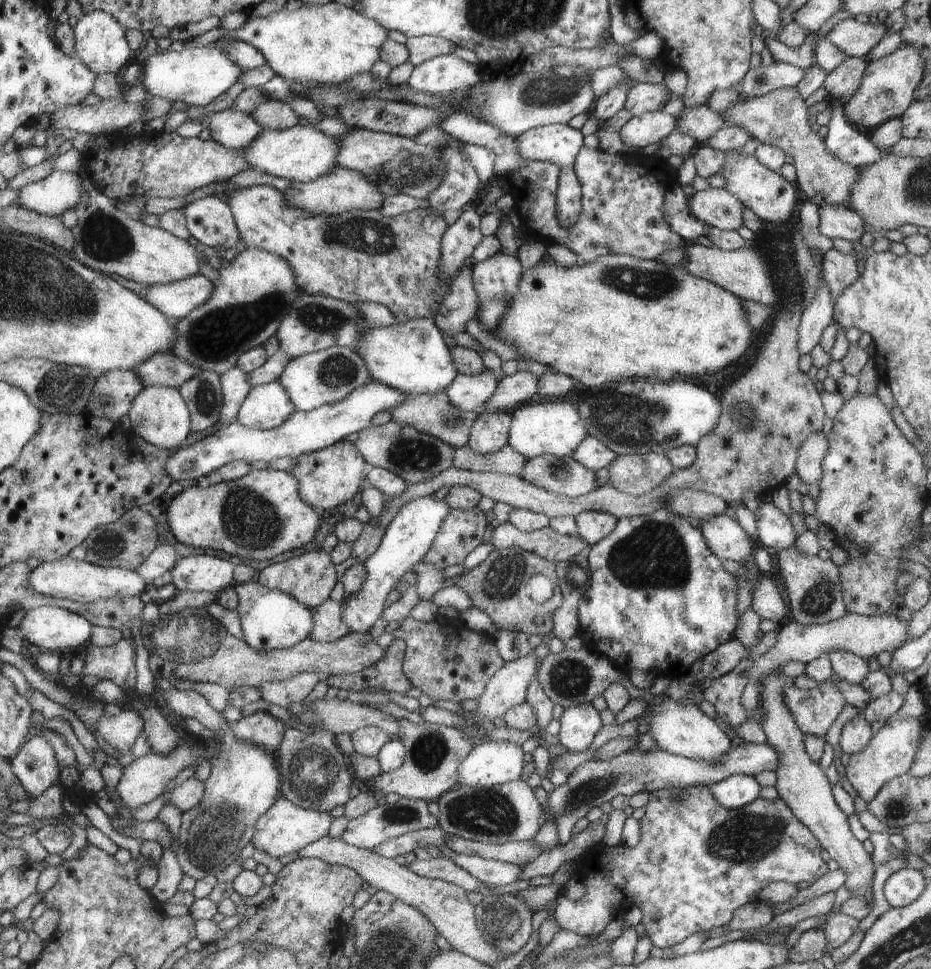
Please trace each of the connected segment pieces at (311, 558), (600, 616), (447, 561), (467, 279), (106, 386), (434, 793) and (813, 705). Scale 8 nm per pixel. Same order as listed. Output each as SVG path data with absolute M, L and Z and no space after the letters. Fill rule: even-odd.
M322 548L306 551L300 556L274 563L258 573L258 581L262 586L272 590L279 590L293 596L304 606L310 608L321 607L330 598L334 586L339 582L330 553Z
M666 507L642 516L622 517L608 536L592 546L588 562L592 582L576 610L580 622L577 636L586 640L593 650L607 656L610 656L612 644L620 644L625 655L622 666L627 671L638 669L662 675L680 666L688 668L720 644L728 642L736 630L736 575L724 570L723 560L710 552L699 528L694 528L686 517L678 516Z
M477 506L470 510L451 509L449 516L442 522L440 534L422 562L434 564L440 570L462 564L464 558L483 542L486 524L488 520Z
M464 265L451 280L450 289L444 296L434 320L442 332L453 337L464 331L468 321L476 315L477 308L472 267Z
M114 370L100 376L88 412L94 416L119 422L128 414L133 400L144 388L142 378L130 370Z
M398 718L400 739L406 749L405 763L394 772L380 772L376 778L368 782L372 788L382 792L384 796L395 792L398 796L416 800L434 801L441 794L452 790L458 782L458 766L462 760L479 744L474 744L466 734L455 727L447 727L438 723L410 722L406 718Z
M832 679L810 689L798 688L791 682L786 684L782 698L797 718L798 728L817 737L826 735L845 705L844 696Z

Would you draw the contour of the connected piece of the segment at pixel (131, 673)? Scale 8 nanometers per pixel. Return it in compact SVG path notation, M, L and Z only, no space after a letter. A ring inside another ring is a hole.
M132 636L125 637L110 647L89 644L86 649L86 663L82 677L94 675L100 679L110 679L119 684L124 692L132 695L136 684L136 645Z

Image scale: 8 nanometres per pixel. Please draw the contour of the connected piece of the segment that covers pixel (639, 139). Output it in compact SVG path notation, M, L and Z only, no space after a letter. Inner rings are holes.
M662 111L633 116L620 128L620 138L626 146L645 147L666 138L678 126L678 116Z

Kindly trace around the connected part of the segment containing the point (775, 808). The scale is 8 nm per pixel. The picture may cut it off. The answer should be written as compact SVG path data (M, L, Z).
M670 786L649 794L646 814L639 821L640 840L634 848L622 844L604 848L600 841L590 850L583 851L581 866L577 871L586 891L576 901L560 894L553 912L559 928L566 928L580 936L594 937L610 924L615 913L639 906L642 911L641 922L652 946L668 948L697 930L712 930L728 924L734 918L733 912L750 903L752 897L767 883L813 882L828 872L828 866L820 856L822 848L817 836L798 820L793 809L780 797L771 800L759 797L745 807L730 809L718 802L709 787L688 786L678 790Z

